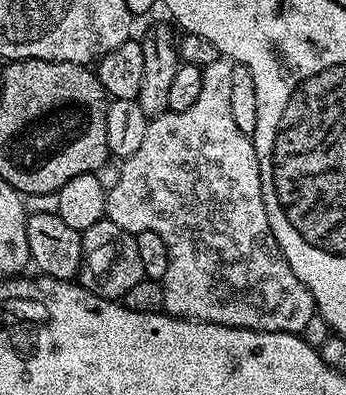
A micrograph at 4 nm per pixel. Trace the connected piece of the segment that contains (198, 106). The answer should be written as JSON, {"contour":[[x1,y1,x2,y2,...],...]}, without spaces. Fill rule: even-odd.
{"contour":[[220,58,208,64,203,69,203,81,201,82,201,95,197,102,189,106,189,110,180,112,162,112,148,123,145,130,145,139,141,141,138,150,133,150,131,156,122,161,123,169,115,180,115,185,107,188,106,219,112,220,121,230,132,234,153,230,165,242,169,250,169,270,165,281,165,312,168,316,174,316,181,320,200,320,206,324,220,324,229,328,248,328,254,332,294,332,306,333,311,319,316,319,315,299,309,294,307,287,299,281,297,274,289,270,289,262,281,254,277,242,273,238,273,230,269,226,269,216,265,214,265,202,261,202,261,174,257,166,257,154,255,142,252,137,241,134,237,130,237,122,233,122,231,112,230,89,231,76,233,75,233,63,226,58]]}

